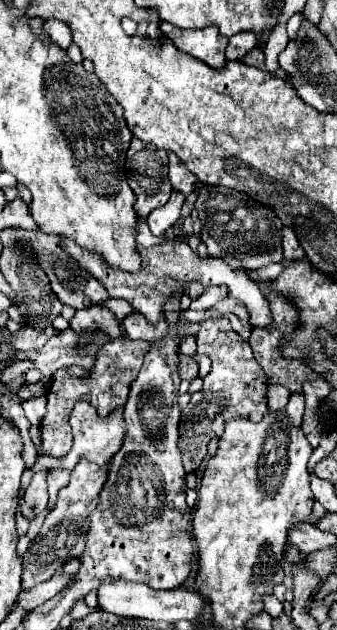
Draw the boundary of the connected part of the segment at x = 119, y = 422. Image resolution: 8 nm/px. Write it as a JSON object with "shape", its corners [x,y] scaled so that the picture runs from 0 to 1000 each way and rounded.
{"shape":[[[237,633],[226,640],[220,652],[214,652],[214,662],[208,662],[208,675],[214,675],[214,687],[220,687],[220,706],[214,706],[208,719],[184,727],[122,724],[110,729],[95,744],[77,744],[62,757],[59,798],[68,798],[74,778],[89,768],[98,752],[110,748],[142,748],[163,743],[214,744],[237,729],[261,729],[261,732],[273,732],[285,738],[326,738],[332,722],[344,722],[344,716],[356,716],[356,710],[368,703],[374,678],[365,667],[365,649],[365,646],[350,646],[320,662],[297,662],[285,656],[285,649],[267,646],[267,640],[255,633]]]}

